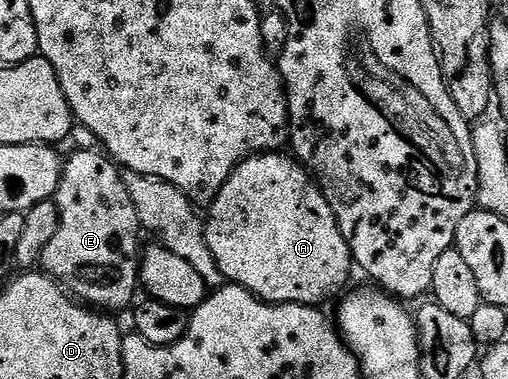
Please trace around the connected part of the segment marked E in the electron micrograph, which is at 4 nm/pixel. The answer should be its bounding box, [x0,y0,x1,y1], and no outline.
[40,150,140,314]

